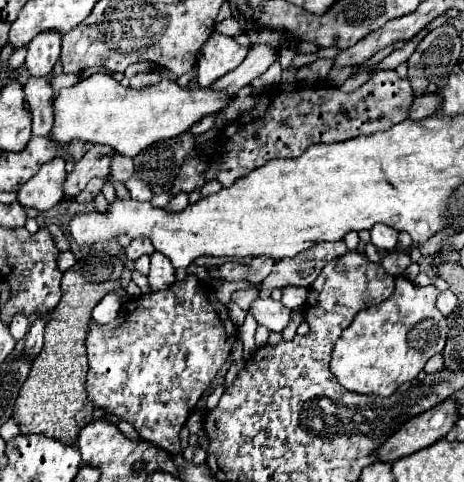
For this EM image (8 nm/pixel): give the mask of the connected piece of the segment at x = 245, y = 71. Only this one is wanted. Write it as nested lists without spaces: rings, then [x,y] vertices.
[[[256,44],[248,52],[246,60],[238,68],[216,80],[212,88],[228,88],[228,92],[238,92],[240,88],[248,86],[254,78],[264,74],[276,60],[278,60],[278,48],[274,48],[272,44]]]

